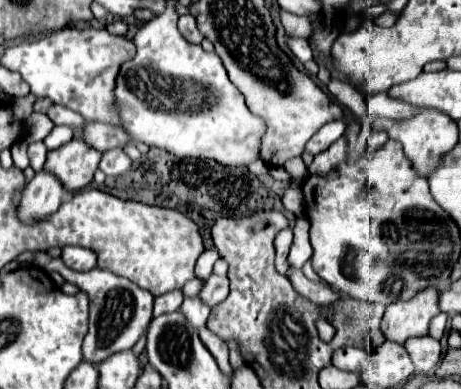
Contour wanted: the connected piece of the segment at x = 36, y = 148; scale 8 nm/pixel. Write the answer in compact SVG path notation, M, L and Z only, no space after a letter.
M43 141L29 143L29 147L27 147L27 155L29 155L29 159L31 159L31 167L33 167L33 171L41 171L41 169L43 169L45 153L47 153L47 147L45 147Z

